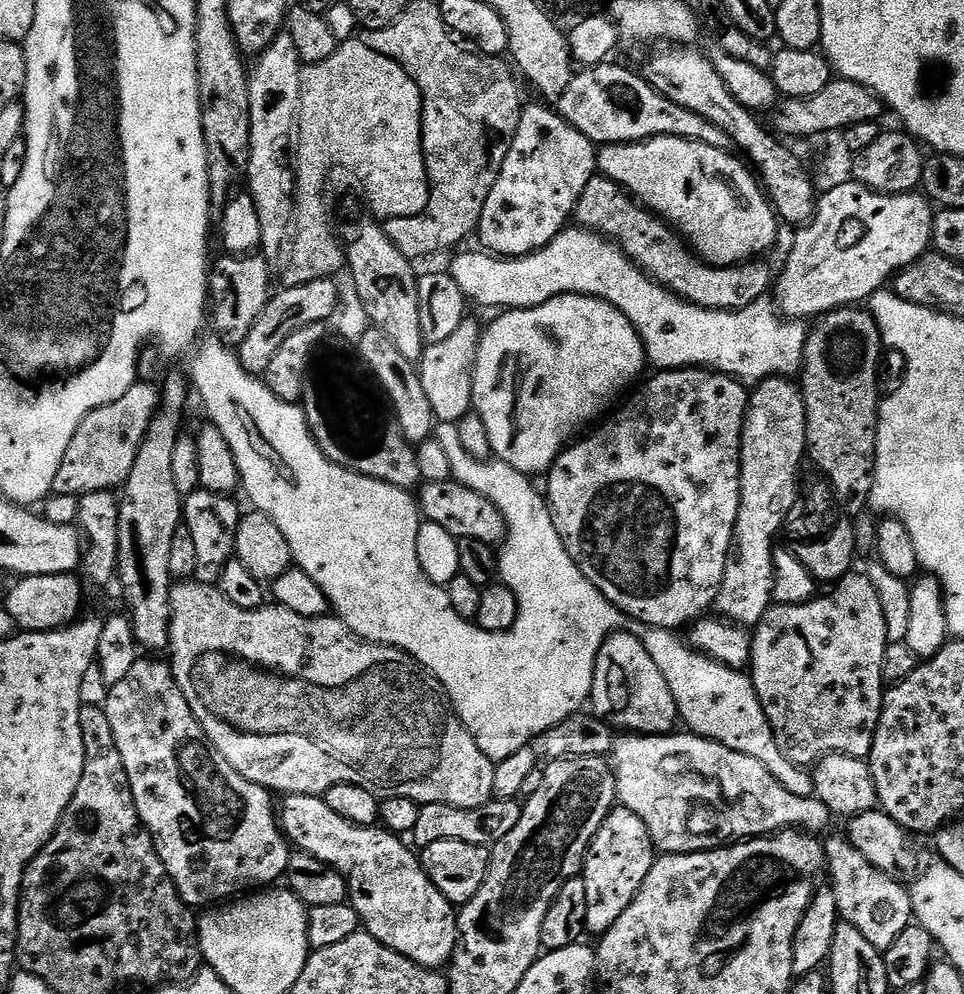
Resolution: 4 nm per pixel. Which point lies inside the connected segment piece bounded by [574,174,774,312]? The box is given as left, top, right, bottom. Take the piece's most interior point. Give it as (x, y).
(604, 207)

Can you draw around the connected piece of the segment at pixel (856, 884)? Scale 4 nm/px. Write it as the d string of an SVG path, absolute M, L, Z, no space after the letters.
M829 835L823 841L827 879L832 879L832 896L839 919L855 926L875 946L881 950L894 946L894 938L902 934L913 923L912 894L894 876L882 874L866 857L854 850L854 846L843 835Z

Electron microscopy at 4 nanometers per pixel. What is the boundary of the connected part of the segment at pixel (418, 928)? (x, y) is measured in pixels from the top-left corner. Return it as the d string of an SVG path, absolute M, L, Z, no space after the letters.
M284 796L281 801L278 819L284 835L299 851L318 858L333 872L339 872L347 879L348 900L360 916L363 931L369 932L390 950L410 958L421 968L440 970L451 961L456 950L457 909L441 894L438 886L430 882L419 855L407 843L404 845L397 833L383 826L352 824L342 818L342 814L334 814L334 810L330 810L328 803L319 796Z

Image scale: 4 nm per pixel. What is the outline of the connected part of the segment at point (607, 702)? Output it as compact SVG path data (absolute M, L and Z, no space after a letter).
M621 630L606 638L596 659L590 708L595 715L611 722L628 734L662 736L678 724L674 694L662 678L662 670L654 666L654 658L646 654L646 646L631 630Z

